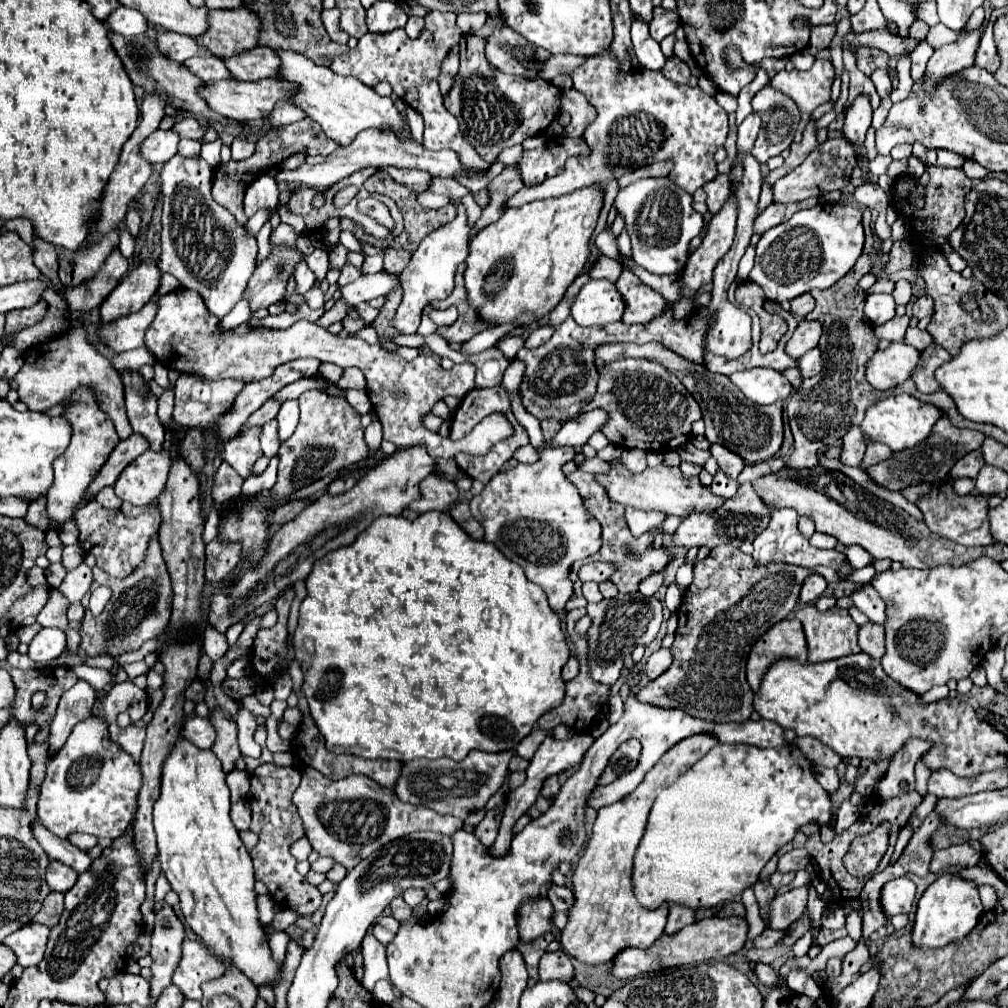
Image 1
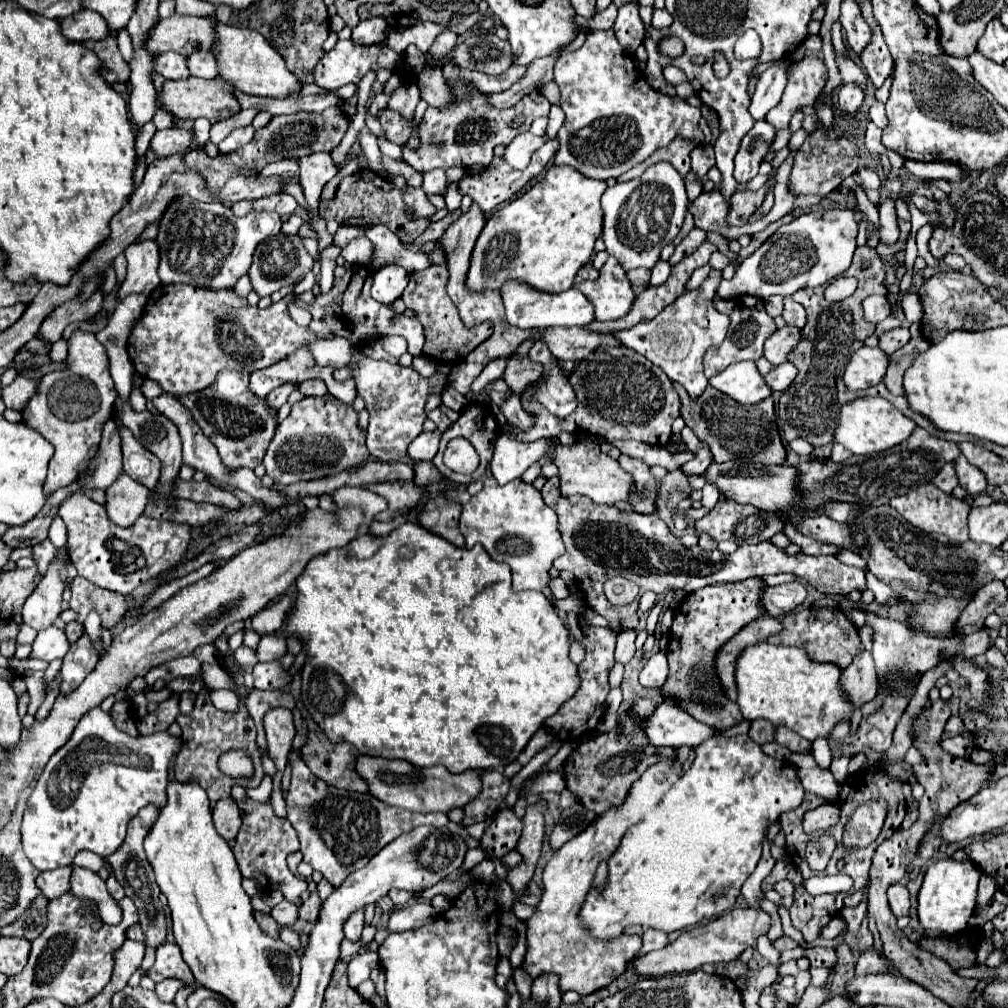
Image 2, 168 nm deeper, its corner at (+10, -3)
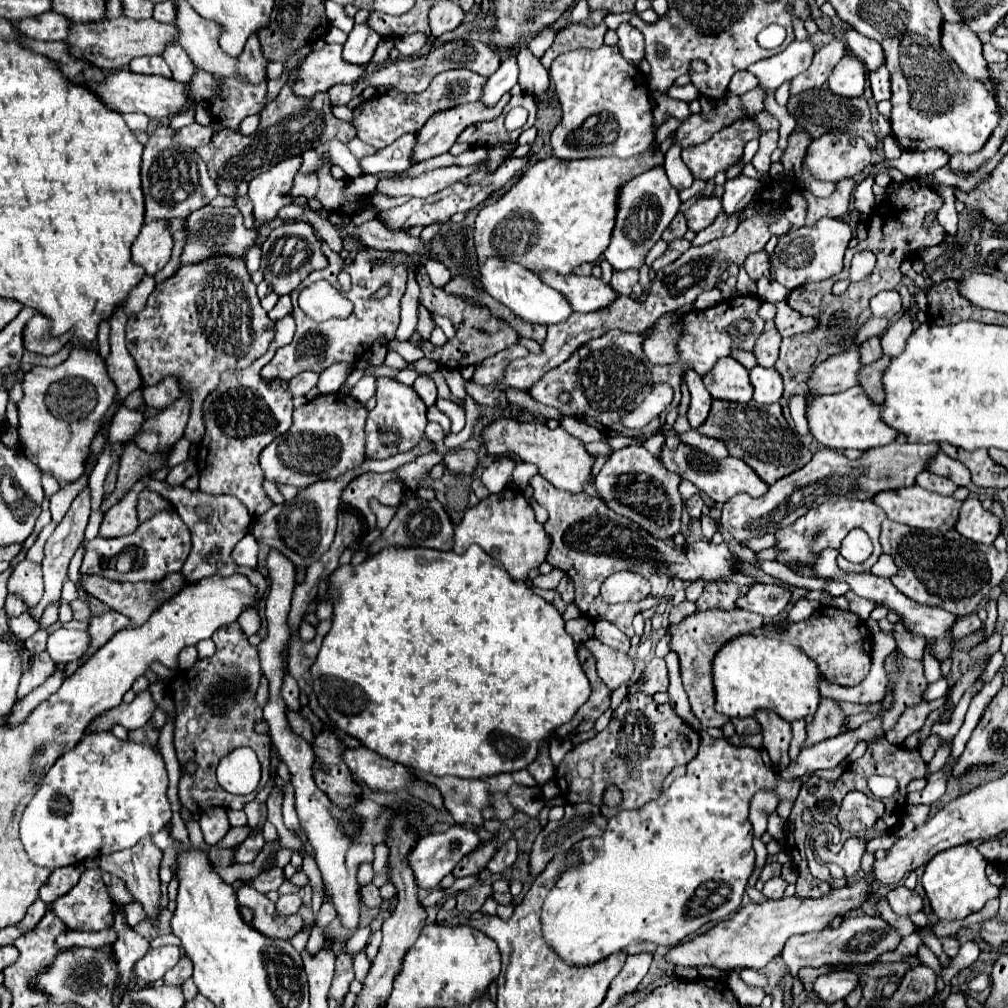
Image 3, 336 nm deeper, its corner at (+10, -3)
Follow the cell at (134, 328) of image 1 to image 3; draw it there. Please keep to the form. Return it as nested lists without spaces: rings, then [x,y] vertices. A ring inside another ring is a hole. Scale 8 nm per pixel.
[[[74,348],[70,356],[56,368],[42,368],[42,366],[32,368],[22,380],[22,390],[24,390],[24,396],[16,404],[18,406],[18,436],[20,436],[22,454],[30,458],[36,466],[40,466],[44,472],[52,474],[60,484],[70,484],[78,480],[86,470],[90,444],[94,436],[98,434],[102,418],[116,396],[116,386],[106,374],[104,360],[94,350]]]

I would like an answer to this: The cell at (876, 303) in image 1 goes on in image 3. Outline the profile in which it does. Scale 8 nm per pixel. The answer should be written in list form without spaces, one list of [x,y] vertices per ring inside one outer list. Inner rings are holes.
[[[888,290],[888,292],[880,292],[870,300],[870,308],[874,316],[882,316],[882,318],[892,318],[900,312],[902,308],[902,300],[900,294],[896,290]]]

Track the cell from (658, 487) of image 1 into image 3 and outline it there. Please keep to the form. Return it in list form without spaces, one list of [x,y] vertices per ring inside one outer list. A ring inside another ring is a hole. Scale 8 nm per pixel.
[[[498,418],[482,430],[482,440],[486,452],[492,456],[512,456],[522,462],[538,466],[540,476],[550,484],[566,492],[582,492],[584,484],[590,484],[590,466],[592,456],[584,450],[584,444],[570,436],[564,428],[550,430],[544,422],[518,422],[514,418]]]

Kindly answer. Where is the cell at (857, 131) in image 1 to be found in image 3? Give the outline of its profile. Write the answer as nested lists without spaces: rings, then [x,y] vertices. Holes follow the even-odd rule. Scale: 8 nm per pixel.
[[[846,54],[832,70],[828,84],[834,94],[840,94],[844,98],[854,98],[864,92],[864,78],[866,78],[864,64],[856,56]]]

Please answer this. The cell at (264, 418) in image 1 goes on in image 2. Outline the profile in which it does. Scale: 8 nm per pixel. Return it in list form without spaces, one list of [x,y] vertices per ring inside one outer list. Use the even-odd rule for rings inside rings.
[[[284,384],[284,386],[274,388],[274,390],[264,398],[264,400],[266,400],[266,406],[278,410],[278,408],[288,400],[288,396],[290,396],[292,390],[294,390],[294,384]]]

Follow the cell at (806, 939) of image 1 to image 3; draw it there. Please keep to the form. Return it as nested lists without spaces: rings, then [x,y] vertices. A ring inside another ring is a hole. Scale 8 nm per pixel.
[[[742,969],[739,970],[738,973],[741,979],[749,985],[758,986],[761,988],[765,988],[767,985],[768,978],[762,973],[759,973],[752,969]]]

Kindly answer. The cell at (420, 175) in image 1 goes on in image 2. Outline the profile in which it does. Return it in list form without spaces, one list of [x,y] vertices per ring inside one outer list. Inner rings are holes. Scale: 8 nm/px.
[[[362,128],[362,132],[358,134],[358,142],[362,146],[362,152],[364,152],[364,158],[368,162],[368,168],[374,170],[374,172],[378,172],[378,174],[382,174],[384,178],[390,176],[386,172],[386,168],[382,166],[382,154],[380,154],[380,148],[376,144],[376,136],[368,128]]]

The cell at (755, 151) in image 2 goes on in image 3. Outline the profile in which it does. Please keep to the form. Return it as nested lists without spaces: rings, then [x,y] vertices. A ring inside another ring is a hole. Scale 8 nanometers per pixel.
[[[738,176],[734,180],[728,180],[726,186],[724,186],[722,210],[728,216],[744,210],[744,206],[754,202],[760,188],[762,188],[762,184],[758,180],[752,180],[752,178],[746,178],[746,176]]]

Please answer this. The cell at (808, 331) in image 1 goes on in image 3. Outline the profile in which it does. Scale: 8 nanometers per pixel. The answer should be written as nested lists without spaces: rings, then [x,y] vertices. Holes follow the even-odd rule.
[[[776,328],[766,330],[766,332],[760,334],[760,338],[756,340],[754,350],[752,350],[760,366],[764,366],[764,368],[772,368],[772,366],[774,366],[774,362],[776,362],[776,358],[778,358],[780,342],[782,342],[782,336],[778,334]]]

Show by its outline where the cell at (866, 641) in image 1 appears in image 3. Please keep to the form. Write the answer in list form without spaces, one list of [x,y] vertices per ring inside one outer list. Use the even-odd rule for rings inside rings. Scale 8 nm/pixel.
[[[822,698],[816,716],[812,716],[812,722],[806,726],[806,740],[802,748],[840,734],[842,720],[844,720],[844,712],[840,710],[838,702],[834,702],[832,698]]]

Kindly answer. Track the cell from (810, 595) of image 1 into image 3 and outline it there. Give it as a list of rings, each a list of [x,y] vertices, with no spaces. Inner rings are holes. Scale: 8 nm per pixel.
[[[754,584],[742,598],[736,600],[736,608],[756,612],[764,618],[772,618],[786,610],[788,600],[790,600],[790,592],[782,586]]]

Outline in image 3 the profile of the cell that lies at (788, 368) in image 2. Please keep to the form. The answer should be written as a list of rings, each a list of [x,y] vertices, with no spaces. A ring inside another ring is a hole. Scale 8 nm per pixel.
[[[754,366],[750,370],[750,384],[754,388],[752,400],[758,404],[774,404],[782,398],[782,378],[774,368]]]

